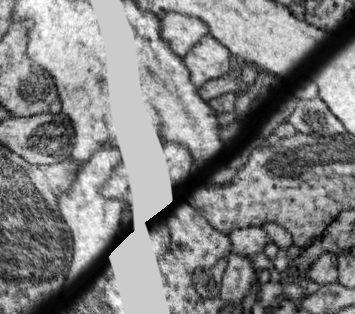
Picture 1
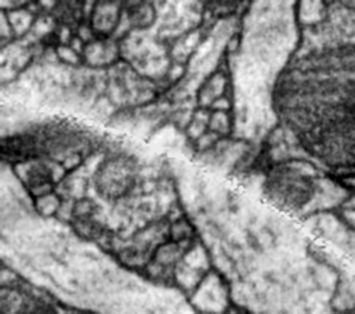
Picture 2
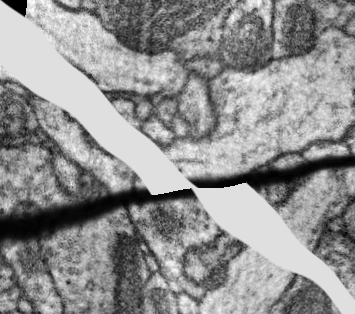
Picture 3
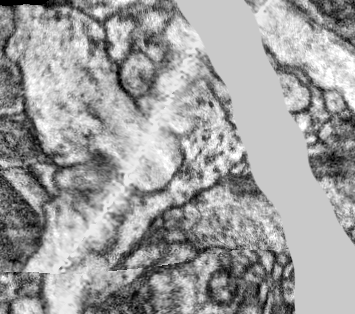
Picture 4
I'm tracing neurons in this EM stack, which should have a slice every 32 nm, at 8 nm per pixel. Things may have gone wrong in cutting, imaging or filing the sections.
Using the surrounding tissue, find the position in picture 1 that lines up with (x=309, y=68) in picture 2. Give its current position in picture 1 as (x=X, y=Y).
(x=49, y=267)

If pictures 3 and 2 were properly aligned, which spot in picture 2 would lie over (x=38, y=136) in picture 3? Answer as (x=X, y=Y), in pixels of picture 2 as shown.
(x=208, y=18)

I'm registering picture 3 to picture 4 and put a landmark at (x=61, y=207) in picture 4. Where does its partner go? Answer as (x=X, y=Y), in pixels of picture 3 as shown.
(x=164, y=72)

